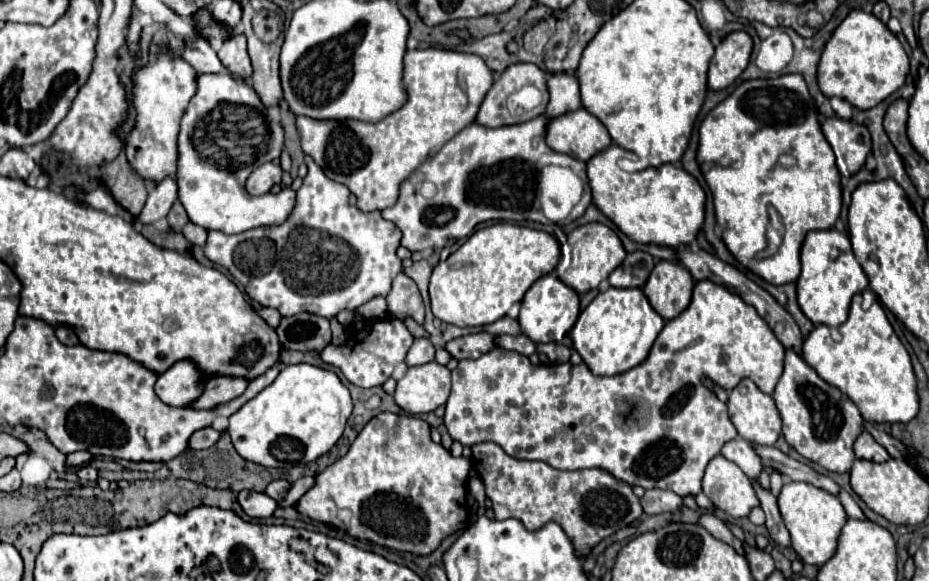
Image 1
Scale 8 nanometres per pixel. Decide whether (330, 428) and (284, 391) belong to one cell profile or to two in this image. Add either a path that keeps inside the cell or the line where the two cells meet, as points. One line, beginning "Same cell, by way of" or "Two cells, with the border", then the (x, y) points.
Same cell, by way of (300, 428)

